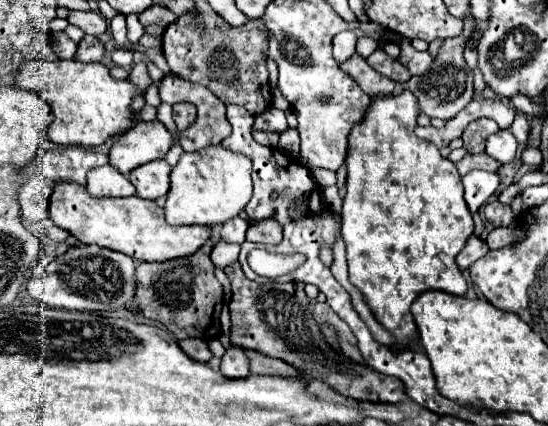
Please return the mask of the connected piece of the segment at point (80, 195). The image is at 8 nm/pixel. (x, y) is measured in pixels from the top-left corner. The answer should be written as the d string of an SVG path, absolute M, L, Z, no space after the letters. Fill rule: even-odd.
M75 182L55 184L49 212L55 226L69 230L79 242L99 244L103 248L123 252L137 262L167 262L173 258L187 258L211 238L211 228L167 224L163 208L159 208L155 200L143 200L139 196L93 198L81 184Z

